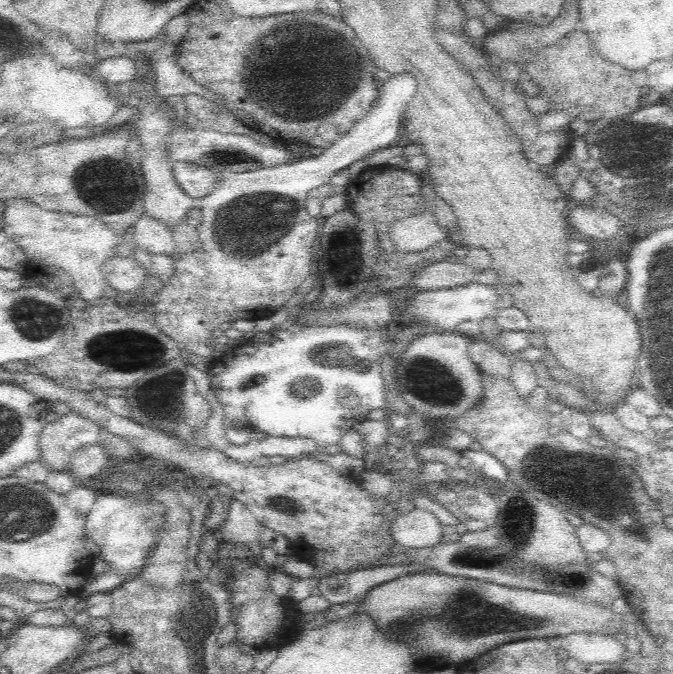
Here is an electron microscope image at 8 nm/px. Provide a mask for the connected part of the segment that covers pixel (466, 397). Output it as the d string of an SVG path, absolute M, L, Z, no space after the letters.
M425 334L411 342L396 366L395 390L404 402L420 412L428 421L460 417L476 406L483 395L481 372L469 356L467 336L460 334Z

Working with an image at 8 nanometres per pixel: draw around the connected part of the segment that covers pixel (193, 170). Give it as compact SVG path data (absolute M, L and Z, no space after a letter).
M172 162L172 174L182 190L192 199L201 200L210 194L220 175L204 166L192 162Z

